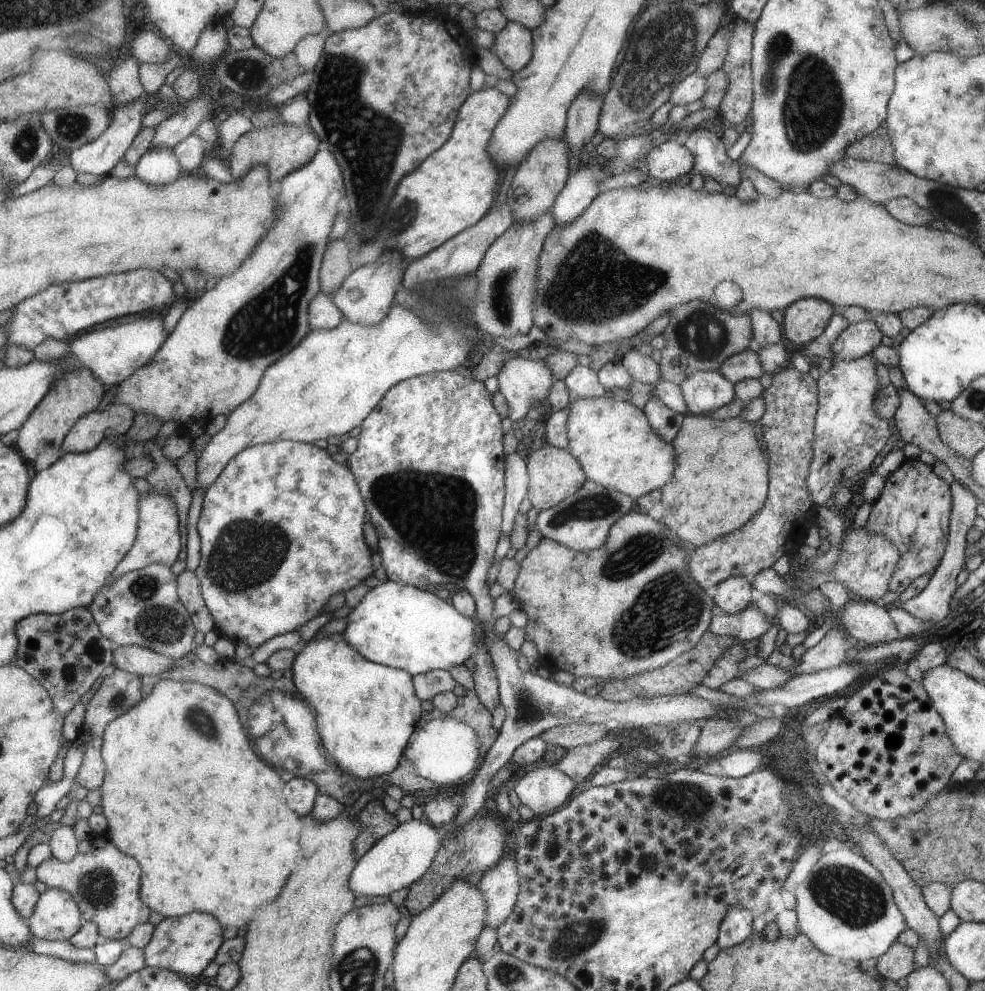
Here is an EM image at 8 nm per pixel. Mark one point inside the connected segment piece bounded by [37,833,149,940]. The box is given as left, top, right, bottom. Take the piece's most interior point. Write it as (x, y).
(105, 883)

